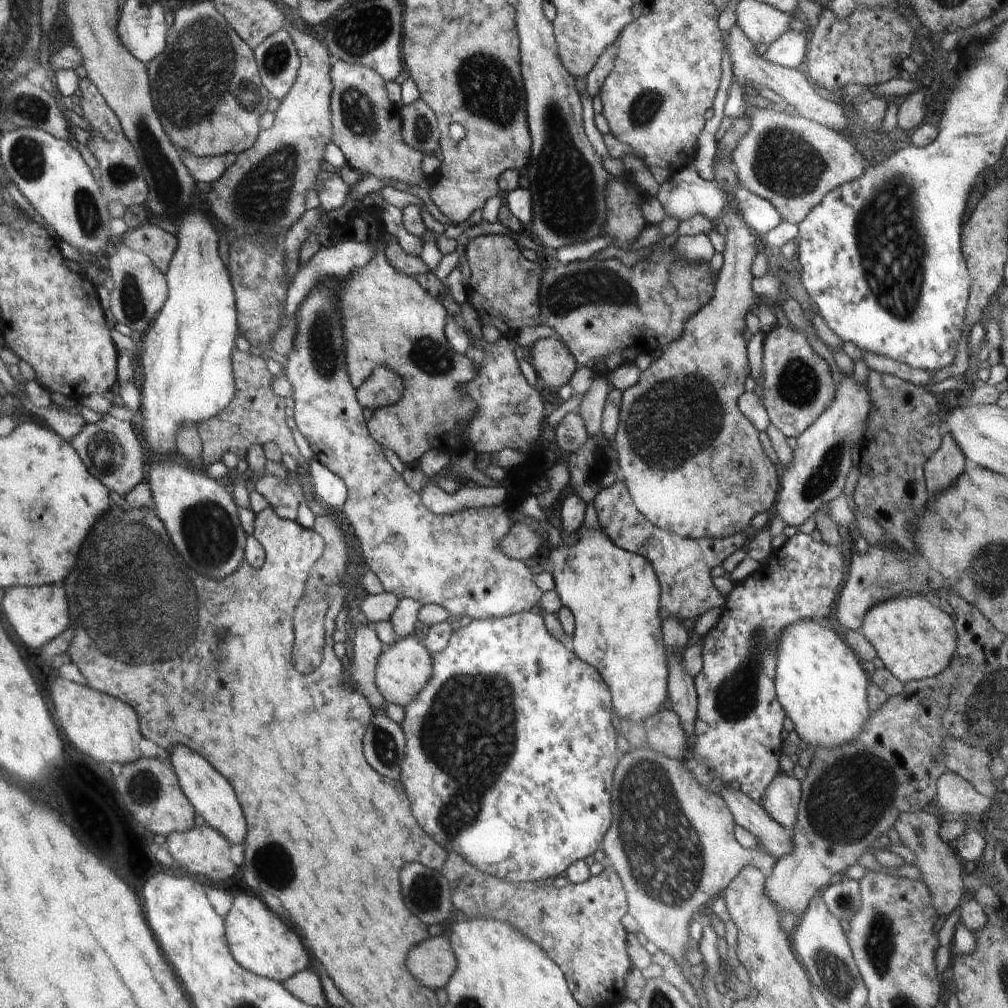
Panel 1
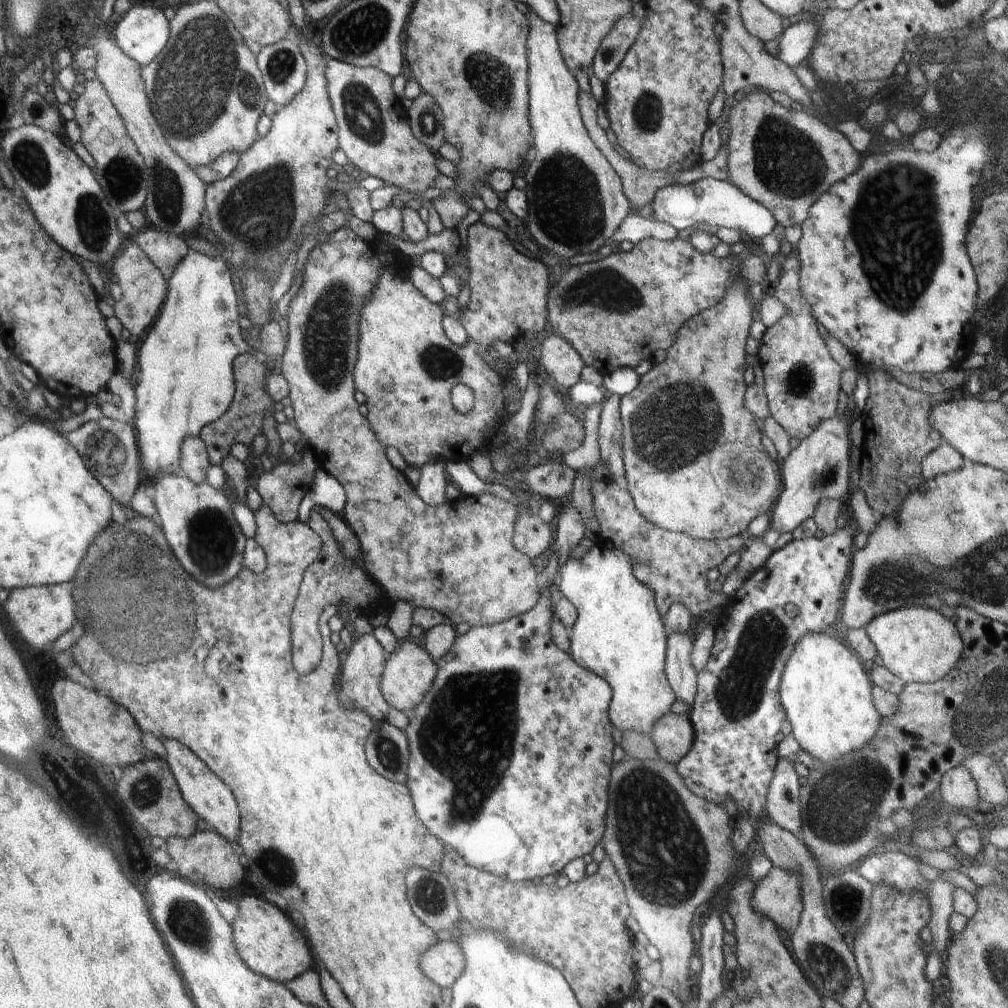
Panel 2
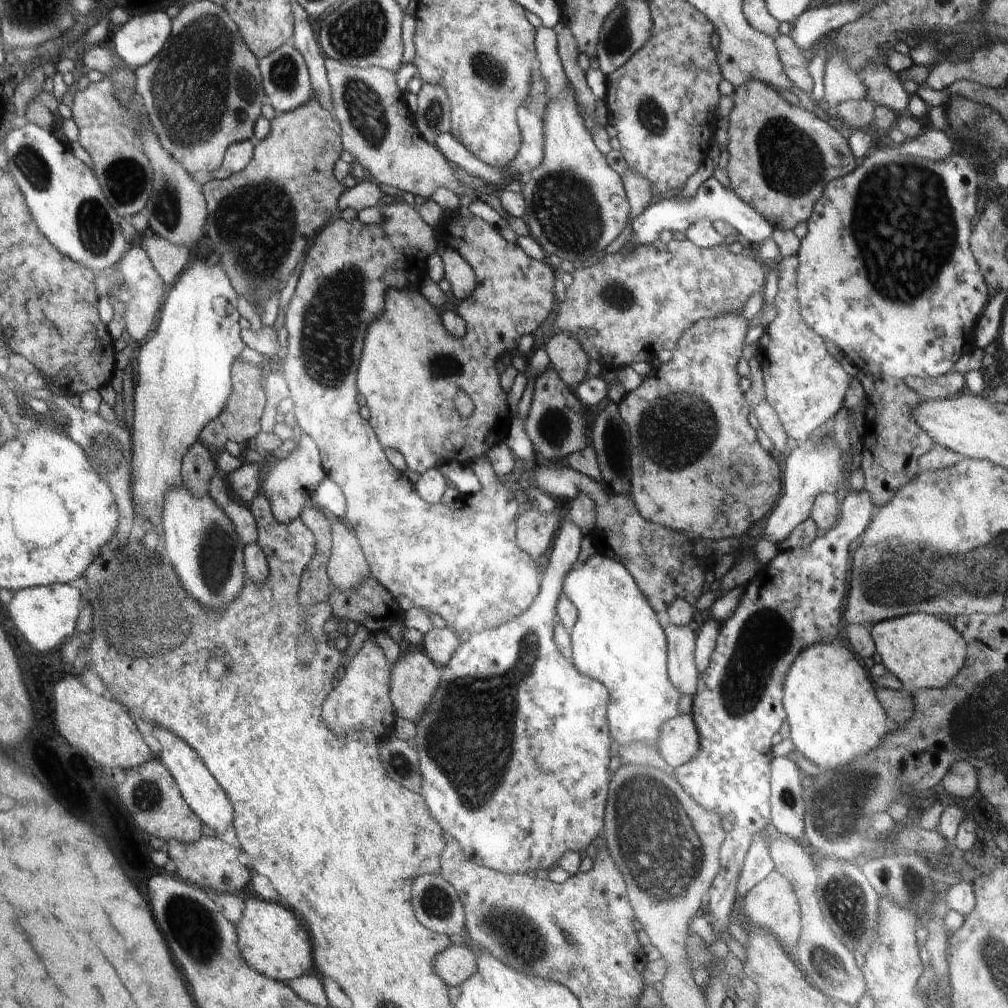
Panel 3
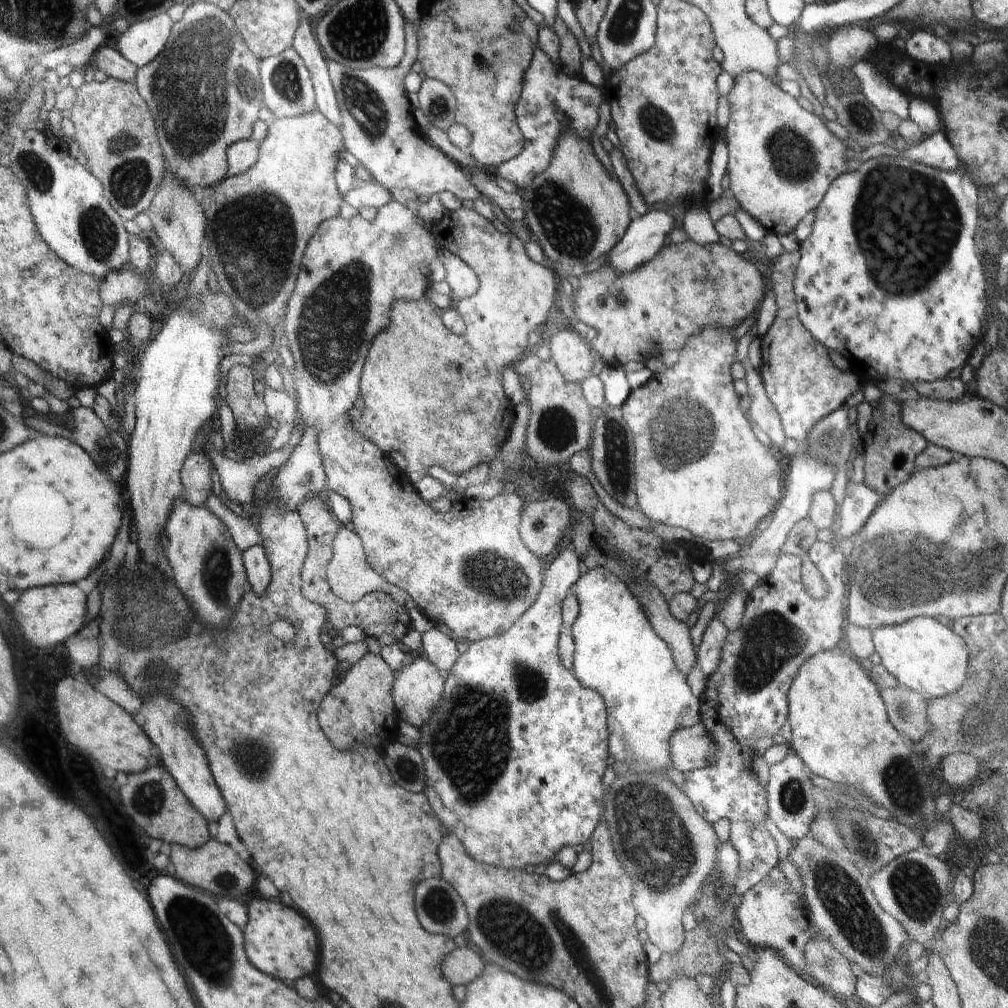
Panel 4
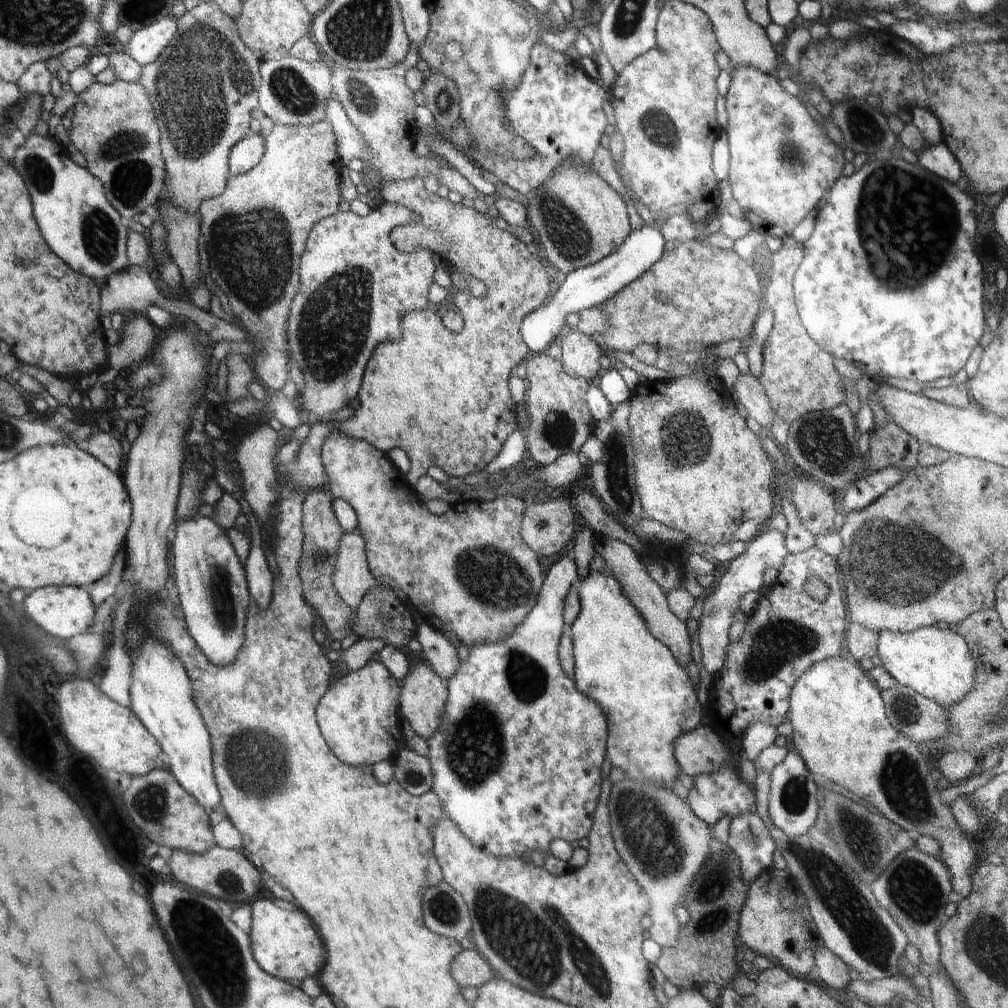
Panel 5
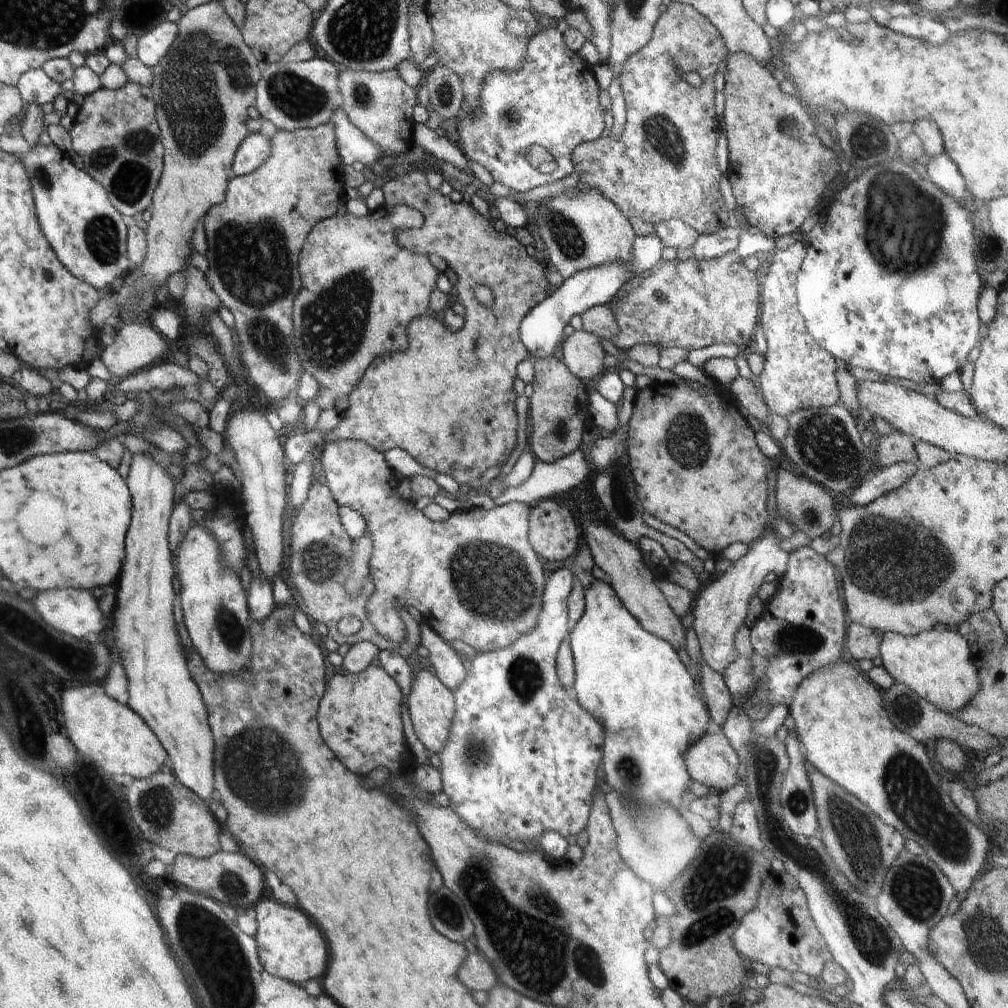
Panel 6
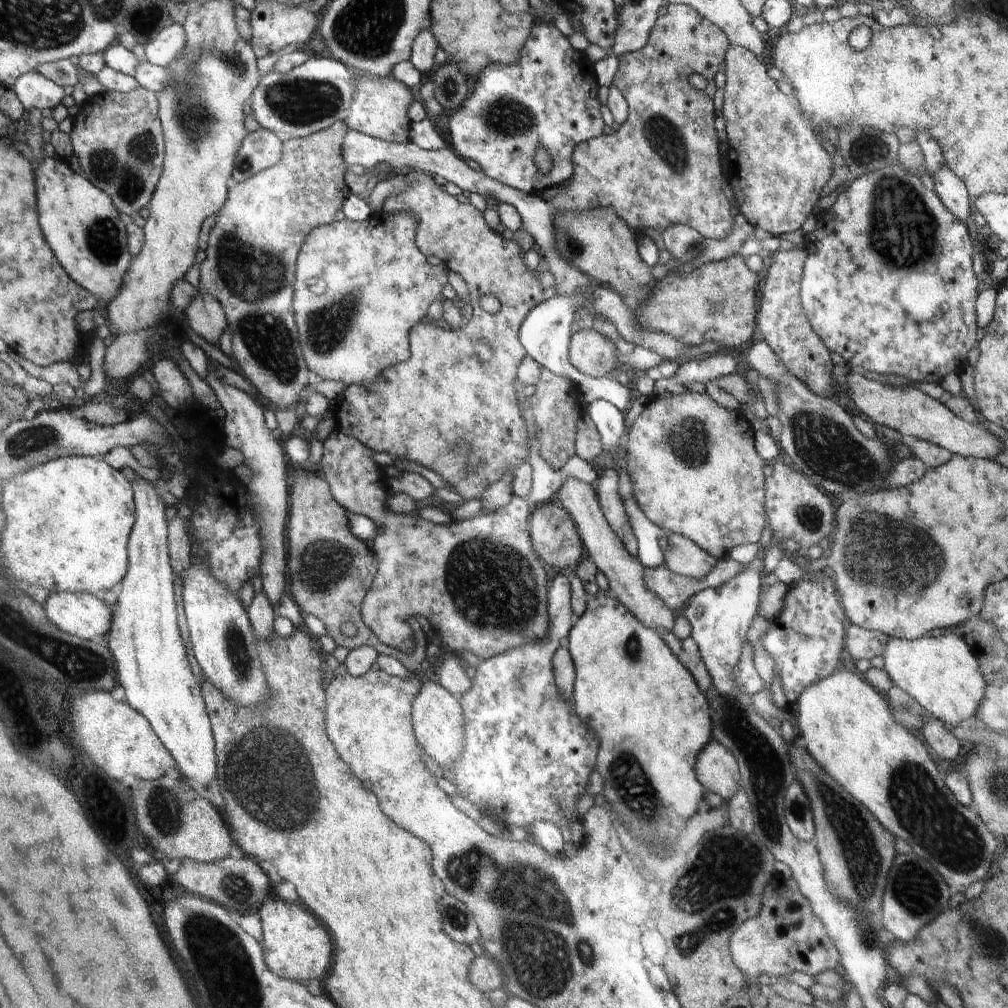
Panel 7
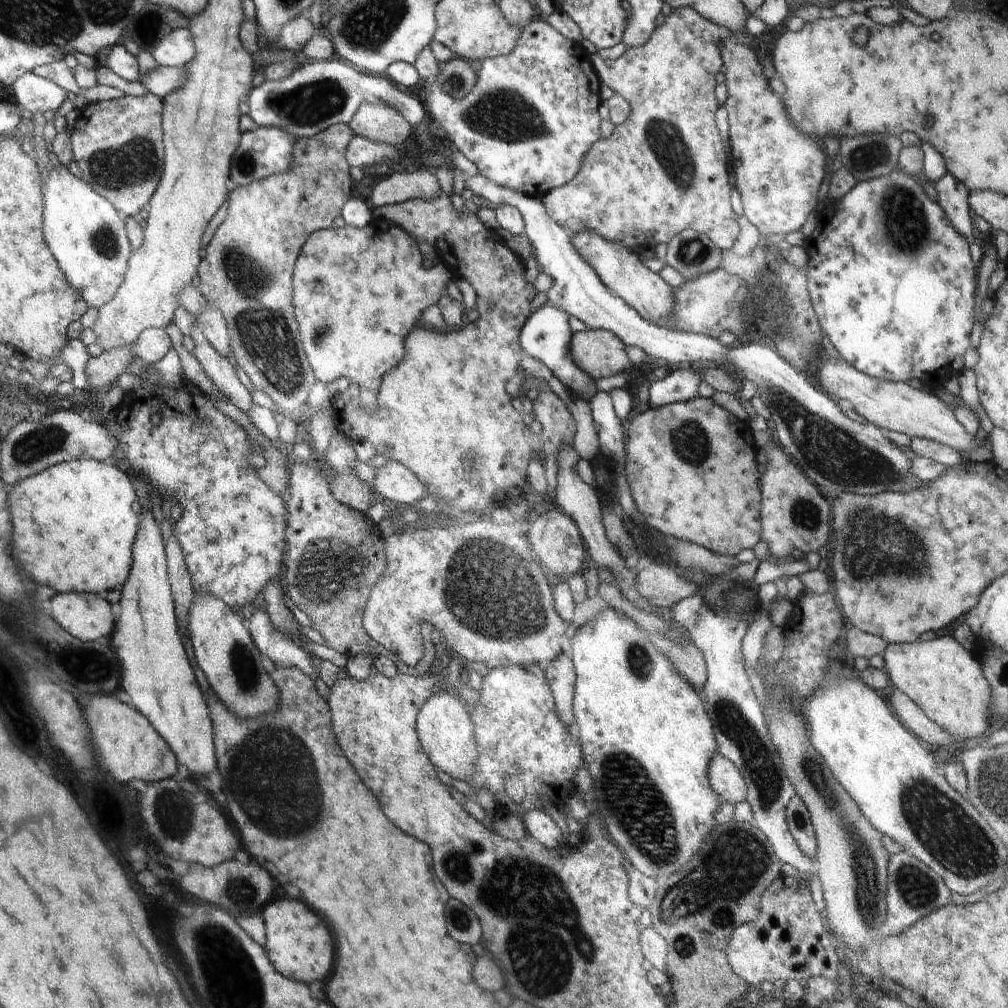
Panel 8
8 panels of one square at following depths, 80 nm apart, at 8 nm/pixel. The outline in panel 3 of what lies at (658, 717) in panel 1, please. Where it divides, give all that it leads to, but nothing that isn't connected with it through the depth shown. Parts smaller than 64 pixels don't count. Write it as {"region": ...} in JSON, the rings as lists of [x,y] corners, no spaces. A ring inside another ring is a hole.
{"region":[[[690,714],[668,719],[661,727],[656,748],[672,770],[699,753],[699,736]]]}

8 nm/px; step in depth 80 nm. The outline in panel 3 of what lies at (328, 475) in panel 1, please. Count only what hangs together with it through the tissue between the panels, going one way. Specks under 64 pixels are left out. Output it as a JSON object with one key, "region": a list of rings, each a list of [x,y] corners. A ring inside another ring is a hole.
{"region":[[[327,476],[318,483],[318,486],[315,486],[310,502],[306,502],[304,507],[308,506],[322,509],[339,520],[342,520],[347,507],[342,489]]]}

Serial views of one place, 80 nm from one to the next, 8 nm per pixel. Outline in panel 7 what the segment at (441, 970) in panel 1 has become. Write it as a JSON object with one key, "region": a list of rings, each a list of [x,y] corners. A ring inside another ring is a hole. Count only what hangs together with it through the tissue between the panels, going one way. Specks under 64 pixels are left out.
{"region":[[[484,952],[472,961],[469,976],[472,986],[485,994],[504,986],[499,964]]]}

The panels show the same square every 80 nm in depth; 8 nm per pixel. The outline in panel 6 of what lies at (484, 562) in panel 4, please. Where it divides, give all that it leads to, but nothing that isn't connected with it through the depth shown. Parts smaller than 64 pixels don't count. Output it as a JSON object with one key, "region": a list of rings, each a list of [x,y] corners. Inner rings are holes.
{"region":[[[384,204],[379,209],[369,212],[365,217],[358,218],[350,213],[343,216],[332,215],[330,218],[319,220],[308,233],[306,242],[301,248],[299,256],[300,280],[300,298],[296,298],[296,316],[294,316],[294,343],[296,352],[299,354],[303,369],[306,374],[312,374],[314,378],[323,386],[323,390],[313,400],[316,401],[323,409],[329,409],[333,406],[337,397],[345,396],[352,392],[362,374],[366,372],[366,368],[370,366],[370,362],[376,356],[382,354],[394,354],[394,352],[404,352],[408,350],[407,326],[412,318],[418,318],[422,314],[428,312],[428,303],[430,302],[430,294],[437,288],[436,281],[440,273],[428,259],[428,255],[413,253],[412,251],[402,248],[397,241],[397,234],[406,229],[419,229],[423,225],[423,216],[420,211],[415,208],[404,205]],[[336,439],[323,444],[323,458],[321,459],[324,465],[324,476],[326,477],[326,484],[331,490],[332,496],[337,504],[341,507],[351,508],[355,510],[368,524],[368,530],[372,534],[374,540],[374,554],[370,560],[370,576],[374,583],[374,592],[367,600],[365,606],[368,620],[375,626],[376,632],[379,632],[383,637],[390,638],[393,643],[401,643],[405,639],[405,624],[399,617],[398,608],[405,608],[410,605],[410,608],[416,608],[423,614],[425,623],[428,624],[434,631],[436,631],[447,643],[463,645],[466,644],[476,650],[477,653],[488,651],[495,651],[510,646],[520,635],[528,634],[537,627],[537,619],[541,613],[541,606],[543,603],[543,592],[547,578],[544,576],[543,563],[544,561],[535,553],[529,541],[529,514],[530,506],[522,504],[518,501],[510,501],[503,505],[497,505],[492,510],[481,508],[468,509],[468,512],[458,512],[452,514],[446,522],[430,522],[428,518],[424,518],[422,512],[418,512],[414,506],[404,504],[398,493],[396,492],[399,486],[399,479],[394,476],[394,472],[386,464],[384,455],[377,450],[374,450],[369,444],[364,441],[357,441],[356,439]]]}

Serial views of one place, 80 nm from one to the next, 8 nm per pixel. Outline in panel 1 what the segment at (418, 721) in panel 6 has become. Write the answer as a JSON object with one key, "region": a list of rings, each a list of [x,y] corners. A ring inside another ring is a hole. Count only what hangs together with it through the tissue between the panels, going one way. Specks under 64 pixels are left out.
{"region":[[[414,636],[401,638],[379,656],[375,683],[386,702],[394,702],[403,708],[427,685],[432,676],[432,656]]]}

